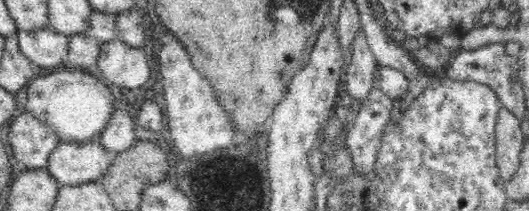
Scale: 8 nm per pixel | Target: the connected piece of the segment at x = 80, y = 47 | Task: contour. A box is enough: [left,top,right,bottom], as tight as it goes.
[65,33,104,79]

